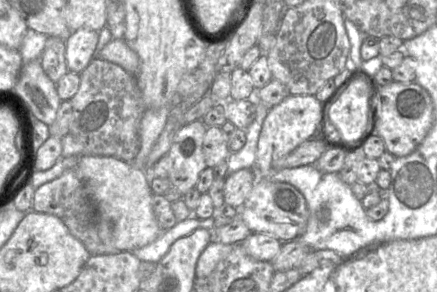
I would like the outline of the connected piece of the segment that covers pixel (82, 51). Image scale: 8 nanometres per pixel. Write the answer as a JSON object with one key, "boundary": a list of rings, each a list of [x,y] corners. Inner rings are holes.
{"boundary":[[[78,29],[71,32],[65,40],[65,57],[70,72],[81,74],[89,65],[95,57],[98,39],[99,32],[91,29]]]}

